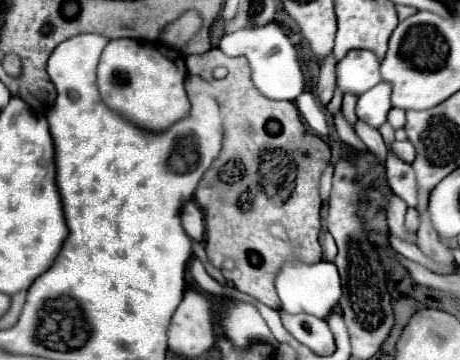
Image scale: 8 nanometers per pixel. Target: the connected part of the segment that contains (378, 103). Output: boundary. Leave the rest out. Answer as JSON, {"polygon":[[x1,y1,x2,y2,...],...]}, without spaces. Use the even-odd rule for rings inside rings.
{"polygon":[[380,82,358,98,356,116,368,126,380,128,386,122,386,114,390,108,390,84]]}

